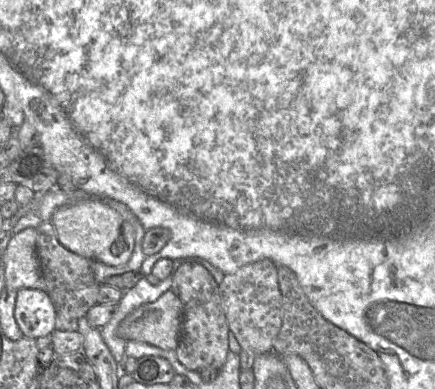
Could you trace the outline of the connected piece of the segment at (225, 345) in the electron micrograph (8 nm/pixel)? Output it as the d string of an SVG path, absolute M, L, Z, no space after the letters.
M197 260L183 261L174 272L171 289L182 301L181 332L176 349L177 359L188 370L206 367L222 369L229 352L229 325L223 309L219 284Z

